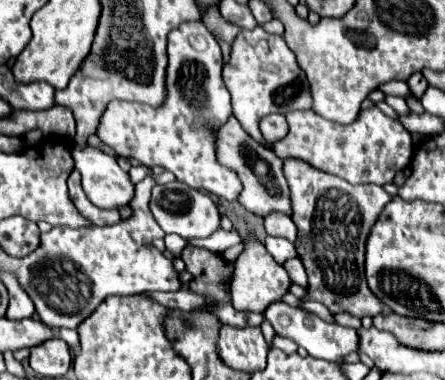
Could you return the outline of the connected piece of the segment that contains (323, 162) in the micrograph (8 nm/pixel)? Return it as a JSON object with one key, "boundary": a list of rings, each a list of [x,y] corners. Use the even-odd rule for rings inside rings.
{"boundary":[[[365,99],[361,104],[361,116],[347,126],[333,124],[325,118],[321,118],[315,112],[305,112],[305,110],[295,110],[285,114],[289,122],[289,134],[275,142],[273,152],[277,150],[277,156],[281,160],[287,158],[297,158],[307,162],[309,166],[345,178],[351,184],[377,184],[383,186],[393,180],[393,176],[407,168],[411,162],[413,154],[413,144],[422,142],[424,136],[420,134],[409,134],[397,120],[385,116],[370,99]],[[289,150],[289,152],[285,152]]]}

